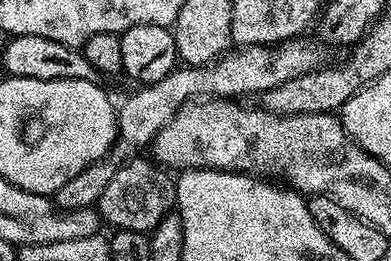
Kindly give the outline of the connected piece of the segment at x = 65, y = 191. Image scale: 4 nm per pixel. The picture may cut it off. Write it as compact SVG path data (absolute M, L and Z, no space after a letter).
M293 39L283 42L278 48L272 48L267 45L246 45L237 48L235 51L229 51L219 59L207 64L195 67L177 67L173 69L166 79L160 79L153 85L141 85L135 91L133 97L128 97L124 102L119 102L118 112L116 115L116 141L112 144L112 149L102 159L95 161L86 171L78 171L74 179L68 180L54 194L54 204L57 209L90 209L99 202L102 191L106 191L106 183L114 179L116 172L124 166L124 162L131 161L144 148L151 146L156 137L172 122L172 117L184 105L189 104L197 99L240 99L243 93L264 94L267 89L272 89L275 85L286 83L295 77L301 77L304 73L309 73L315 69L321 68L325 64L324 53L316 45L307 45L304 39Z

